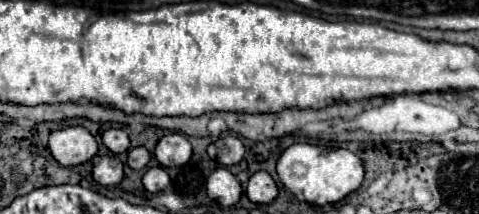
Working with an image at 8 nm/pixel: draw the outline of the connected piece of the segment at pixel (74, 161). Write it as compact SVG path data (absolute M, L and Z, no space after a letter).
M67 127L53 131L49 137L49 151L63 167L77 167L97 155L97 141L85 127Z

